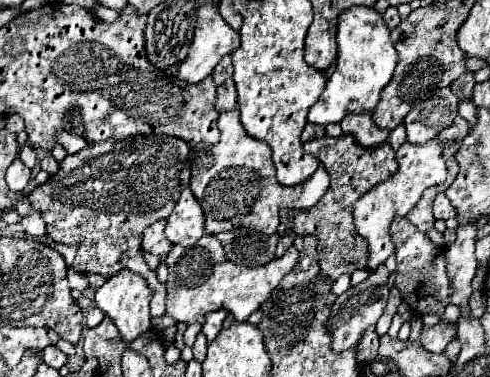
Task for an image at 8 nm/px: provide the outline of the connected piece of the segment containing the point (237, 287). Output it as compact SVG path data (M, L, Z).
M204 234L194 246L172 246L166 266L168 266L168 298L166 298L166 316L170 316L176 324L204 324L204 316L214 310L228 310L234 314L238 322L248 320L252 312L256 312L262 302L272 294L272 290L280 284L280 280L292 270L298 262L296 248L288 248L282 258L272 260L266 266L258 268L240 268L234 262L226 260L222 244L216 236Z

